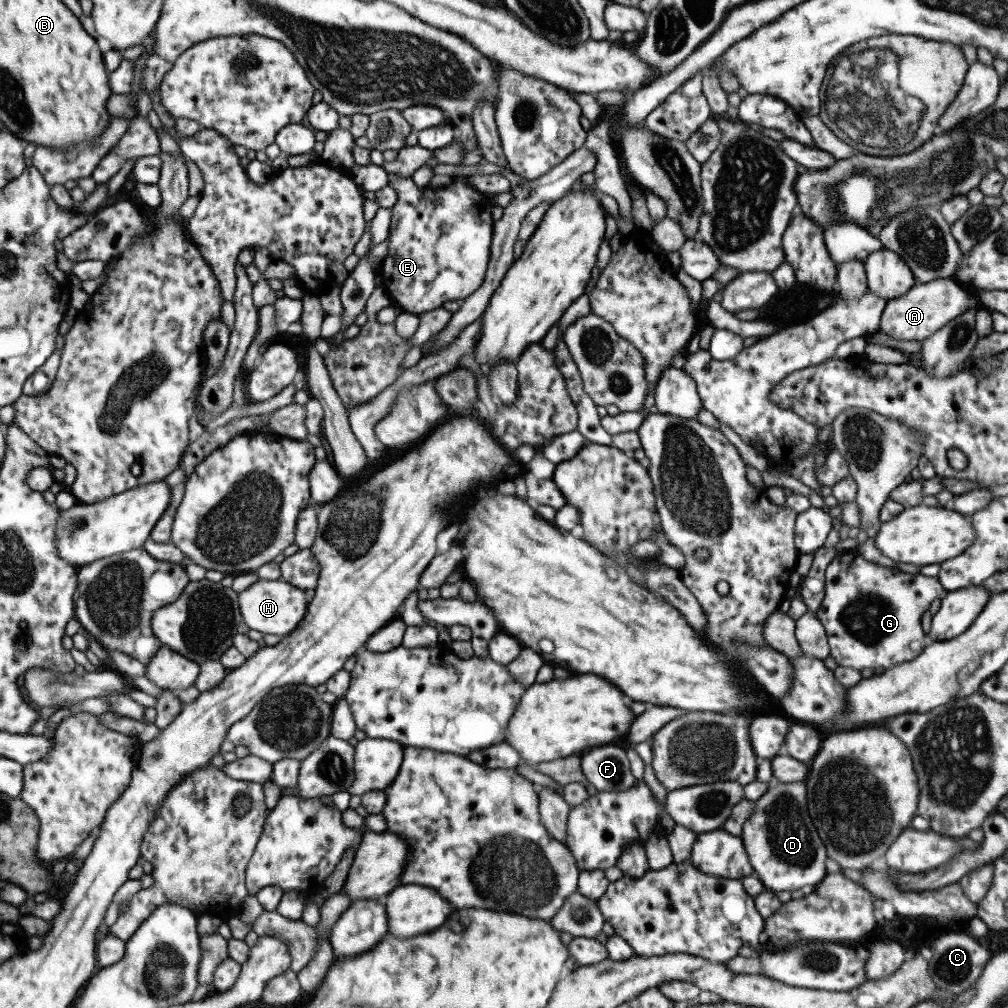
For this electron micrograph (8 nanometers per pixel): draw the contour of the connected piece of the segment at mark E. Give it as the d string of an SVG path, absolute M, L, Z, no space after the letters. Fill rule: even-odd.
M387 172L387 185L397 192L397 199L389 209L387 254L380 261L377 272L390 302L399 304L403 311L414 315L439 308L447 300L460 303L481 285L487 269L494 224L490 215L490 198L478 192L468 180L461 181L454 177L449 184L439 188L419 188L411 177Z

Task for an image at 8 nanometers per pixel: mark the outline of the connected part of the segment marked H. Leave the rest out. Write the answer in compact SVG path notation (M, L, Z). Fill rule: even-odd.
M280 578L277 580L257 579L249 587L237 593L238 610L241 621L250 630L262 634L275 634L284 637L303 619L308 605L305 594L300 588L287 584Z

